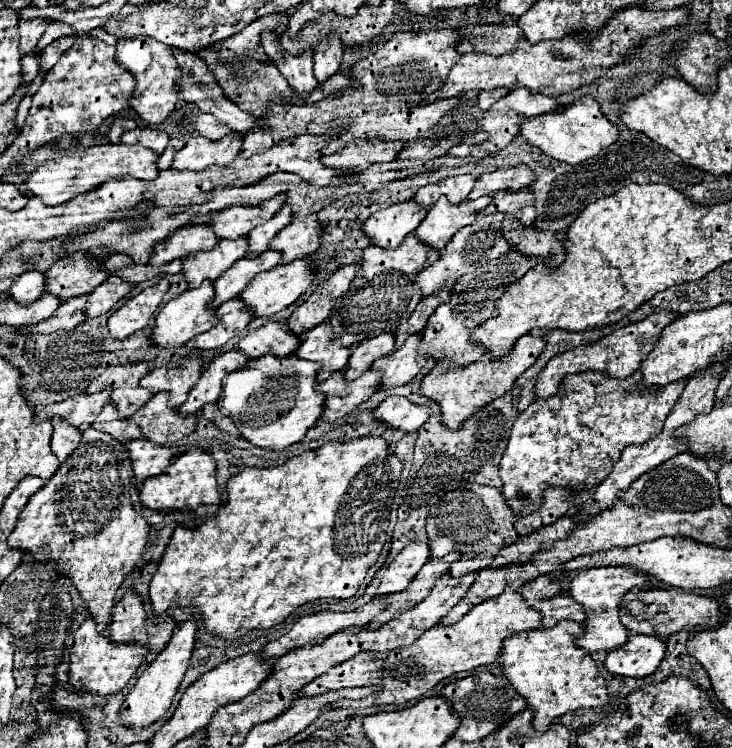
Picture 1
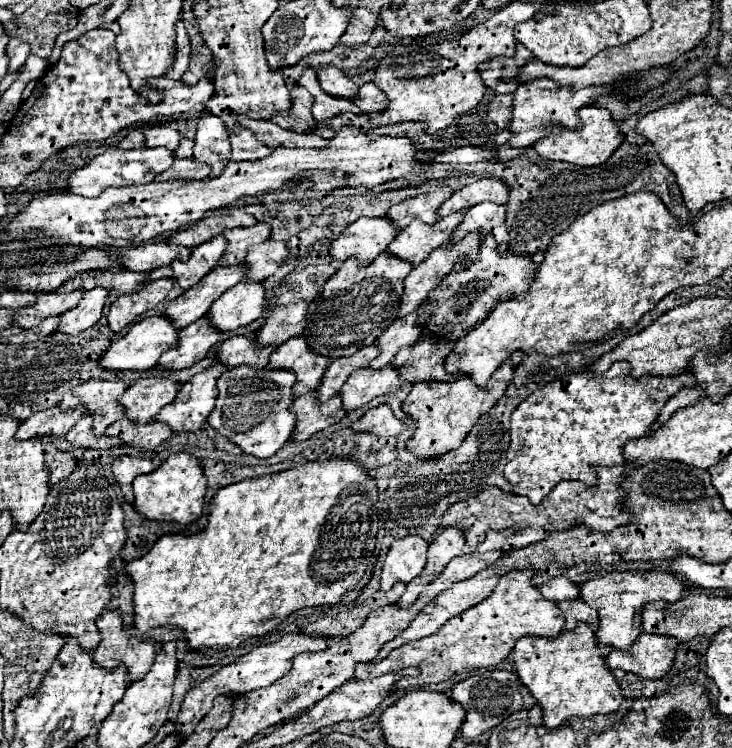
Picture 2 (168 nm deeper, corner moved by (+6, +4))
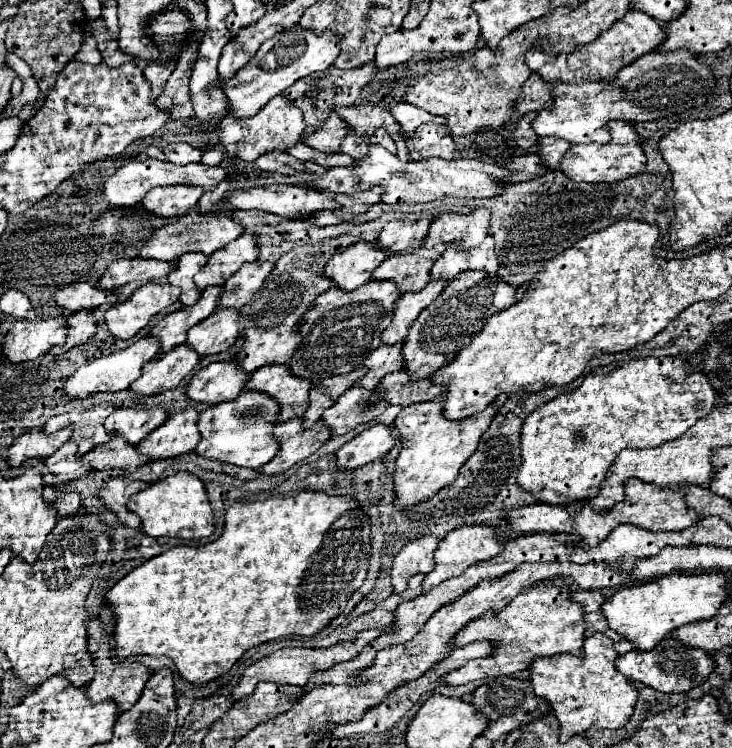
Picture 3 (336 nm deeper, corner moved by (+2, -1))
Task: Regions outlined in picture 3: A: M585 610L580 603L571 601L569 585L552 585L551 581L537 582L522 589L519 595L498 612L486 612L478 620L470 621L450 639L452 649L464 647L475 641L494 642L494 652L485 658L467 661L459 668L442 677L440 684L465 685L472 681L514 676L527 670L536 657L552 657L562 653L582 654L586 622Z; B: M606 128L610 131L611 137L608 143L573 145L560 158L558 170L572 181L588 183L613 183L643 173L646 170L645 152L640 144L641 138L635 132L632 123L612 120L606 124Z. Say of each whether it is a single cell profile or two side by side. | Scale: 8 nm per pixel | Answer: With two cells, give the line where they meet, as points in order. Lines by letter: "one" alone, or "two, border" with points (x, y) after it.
A: one
B: one

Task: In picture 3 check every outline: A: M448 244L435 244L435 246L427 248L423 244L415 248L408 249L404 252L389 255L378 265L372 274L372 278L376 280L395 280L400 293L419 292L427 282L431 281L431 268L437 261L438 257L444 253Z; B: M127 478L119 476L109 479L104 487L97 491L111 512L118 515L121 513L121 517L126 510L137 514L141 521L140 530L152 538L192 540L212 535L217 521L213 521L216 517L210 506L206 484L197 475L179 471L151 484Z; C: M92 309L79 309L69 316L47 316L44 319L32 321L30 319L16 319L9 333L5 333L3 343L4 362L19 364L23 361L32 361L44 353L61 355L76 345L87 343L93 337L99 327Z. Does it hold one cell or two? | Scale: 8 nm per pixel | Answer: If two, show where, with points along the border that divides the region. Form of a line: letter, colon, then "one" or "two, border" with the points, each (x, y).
A: one
B: two, border (147, 484), (129, 498), (126, 505), (127, 509)
C: two, border (68, 316), (66, 319), (67, 333), (64, 343), (54, 344), (47, 351)

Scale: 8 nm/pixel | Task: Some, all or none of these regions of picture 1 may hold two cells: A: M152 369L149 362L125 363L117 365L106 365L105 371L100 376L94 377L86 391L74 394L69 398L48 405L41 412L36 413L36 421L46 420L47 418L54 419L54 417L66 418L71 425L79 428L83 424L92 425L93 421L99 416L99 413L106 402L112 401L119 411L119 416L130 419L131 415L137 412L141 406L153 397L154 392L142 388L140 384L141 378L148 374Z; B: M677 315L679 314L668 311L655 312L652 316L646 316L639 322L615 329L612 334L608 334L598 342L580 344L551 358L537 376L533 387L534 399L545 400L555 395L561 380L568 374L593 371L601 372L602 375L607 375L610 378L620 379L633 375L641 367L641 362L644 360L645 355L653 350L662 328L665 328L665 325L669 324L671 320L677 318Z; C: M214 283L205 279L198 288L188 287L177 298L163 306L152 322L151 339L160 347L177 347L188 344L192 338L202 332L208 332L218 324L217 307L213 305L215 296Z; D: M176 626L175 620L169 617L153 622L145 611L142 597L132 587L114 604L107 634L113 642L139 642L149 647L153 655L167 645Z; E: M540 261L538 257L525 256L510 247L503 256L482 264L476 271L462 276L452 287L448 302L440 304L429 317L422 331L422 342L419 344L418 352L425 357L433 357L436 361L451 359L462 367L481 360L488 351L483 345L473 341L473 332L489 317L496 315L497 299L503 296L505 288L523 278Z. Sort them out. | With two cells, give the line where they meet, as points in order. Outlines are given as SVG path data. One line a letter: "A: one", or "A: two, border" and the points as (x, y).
A: two, border (86, 391), (93, 392), (108, 387), (111, 390), (110, 400)
B: one
C: one
D: one
E: one

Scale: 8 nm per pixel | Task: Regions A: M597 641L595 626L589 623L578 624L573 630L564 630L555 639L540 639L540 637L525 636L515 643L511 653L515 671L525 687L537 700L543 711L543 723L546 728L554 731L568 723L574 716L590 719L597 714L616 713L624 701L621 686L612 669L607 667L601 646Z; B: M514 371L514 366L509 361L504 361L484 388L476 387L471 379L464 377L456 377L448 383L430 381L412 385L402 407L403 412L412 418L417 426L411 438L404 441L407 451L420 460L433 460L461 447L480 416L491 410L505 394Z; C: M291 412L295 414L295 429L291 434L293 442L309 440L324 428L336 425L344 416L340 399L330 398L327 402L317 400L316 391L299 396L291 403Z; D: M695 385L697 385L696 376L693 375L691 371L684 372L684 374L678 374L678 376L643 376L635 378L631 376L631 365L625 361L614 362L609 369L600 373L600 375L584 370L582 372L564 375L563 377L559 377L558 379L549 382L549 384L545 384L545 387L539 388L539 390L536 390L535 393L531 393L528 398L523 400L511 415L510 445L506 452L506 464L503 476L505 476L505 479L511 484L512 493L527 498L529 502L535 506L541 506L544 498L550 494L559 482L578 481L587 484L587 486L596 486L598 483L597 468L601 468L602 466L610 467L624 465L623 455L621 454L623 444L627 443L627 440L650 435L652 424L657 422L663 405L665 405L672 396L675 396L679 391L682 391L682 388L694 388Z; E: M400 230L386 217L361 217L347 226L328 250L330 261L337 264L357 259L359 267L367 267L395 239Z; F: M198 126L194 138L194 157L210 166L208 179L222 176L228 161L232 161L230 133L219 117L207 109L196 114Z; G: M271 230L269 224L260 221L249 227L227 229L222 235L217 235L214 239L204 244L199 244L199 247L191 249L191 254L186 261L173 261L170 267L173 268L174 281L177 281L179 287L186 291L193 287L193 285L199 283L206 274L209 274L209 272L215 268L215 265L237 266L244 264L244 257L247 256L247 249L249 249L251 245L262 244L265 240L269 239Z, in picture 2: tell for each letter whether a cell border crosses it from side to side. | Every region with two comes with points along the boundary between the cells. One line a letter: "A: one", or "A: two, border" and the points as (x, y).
A: one
B: one
C: one
D: one
E: one
F: one
G: two, border (222, 235), (226, 245), (218, 257), (218, 264)

